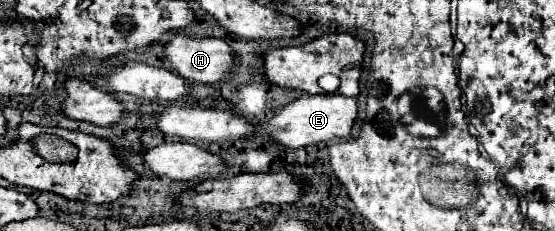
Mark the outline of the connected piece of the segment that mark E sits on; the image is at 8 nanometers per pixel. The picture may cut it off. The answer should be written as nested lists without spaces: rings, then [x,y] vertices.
[[[305,95],[285,107],[281,107],[269,123],[265,123],[265,131],[273,135],[273,139],[285,147],[307,147],[321,141],[351,137],[351,129],[359,115],[357,101],[353,97],[343,95]]]

